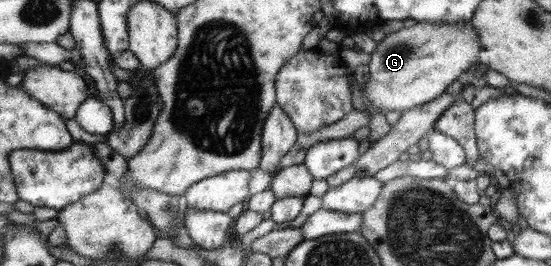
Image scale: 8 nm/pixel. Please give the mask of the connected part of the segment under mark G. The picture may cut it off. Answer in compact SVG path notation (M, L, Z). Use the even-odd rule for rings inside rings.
M417 22L413 26L403 27L397 32L392 32L384 36L384 39L380 42L377 42L377 47L374 52L370 55L370 63L369 65L369 79L363 84L361 87L361 91L363 93L364 98L368 101L368 105L373 108L374 111L387 113L392 111L400 111L406 112L408 110L412 110L414 107L420 107L431 103L435 98L441 97L444 93L447 92L448 85L451 82L454 82L462 74L462 72L466 72L467 70L473 70L475 67L479 65L480 59L480 50L482 49L482 42L475 26L472 22L463 25L459 25L458 23L429 23L429 22Z

